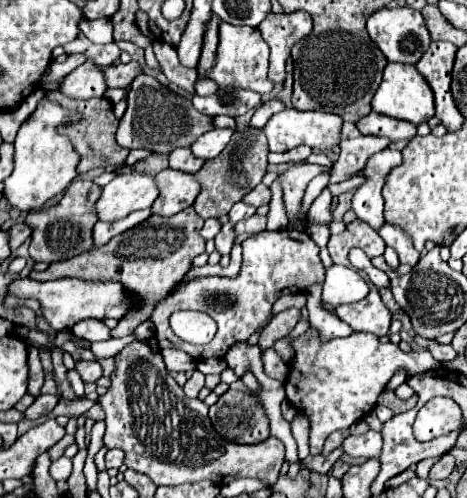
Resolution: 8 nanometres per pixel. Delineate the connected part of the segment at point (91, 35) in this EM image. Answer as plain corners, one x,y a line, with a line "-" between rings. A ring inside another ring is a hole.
108,18
82,21
79,27
81,33
83,33
93,43
108,44
114,42
113,24

